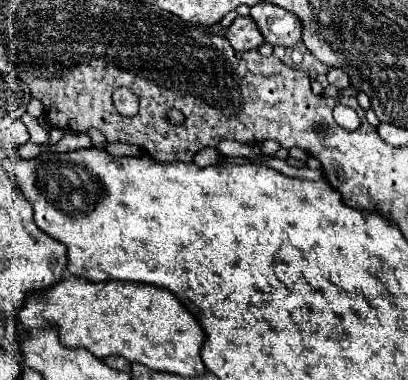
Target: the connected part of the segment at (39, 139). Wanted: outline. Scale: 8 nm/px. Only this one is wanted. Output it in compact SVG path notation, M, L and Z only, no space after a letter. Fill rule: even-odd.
M25 114L23 118L21 118L21 122L25 124L25 128L27 128L27 132L29 132L29 140L31 142L35 142L35 144L47 144L47 138L49 138L49 132L37 122L37 118L33 118L33 116L29 116L29 114Z

